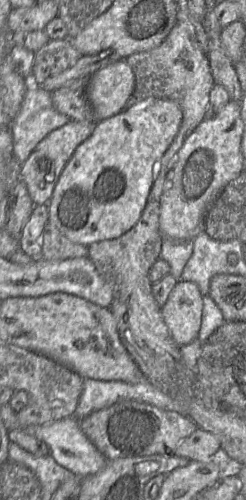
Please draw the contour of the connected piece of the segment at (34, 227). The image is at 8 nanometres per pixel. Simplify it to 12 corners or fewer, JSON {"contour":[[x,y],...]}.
{"contour":[[48,204],[34,205],[19,237],[19,249],[41,258]]}

